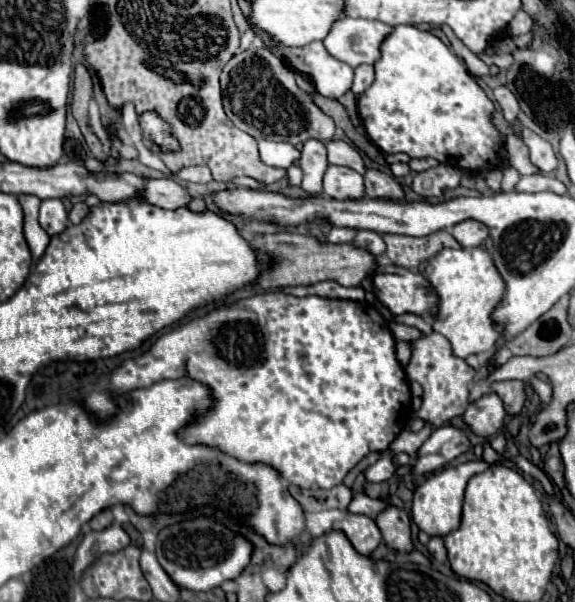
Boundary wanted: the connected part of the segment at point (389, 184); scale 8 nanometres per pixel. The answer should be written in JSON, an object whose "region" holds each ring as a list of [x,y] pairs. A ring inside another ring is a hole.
{"region":[[[367,168],[363,178],[365,178],[365,194],[369,194],[369,198],[397,198],[397,200],[405,198],[403,188],[389,174],[383,174],[375,168]]]}

